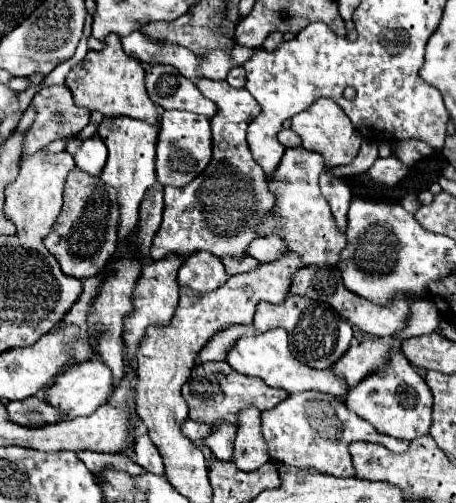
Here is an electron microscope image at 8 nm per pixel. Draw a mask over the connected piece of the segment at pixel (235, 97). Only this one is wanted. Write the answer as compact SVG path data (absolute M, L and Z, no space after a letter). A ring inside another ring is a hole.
M200 79L196 87L218 107L216 115L210 119L214 157L204 173L186 187L164 189L164 219L150 247L150 257L154 261L168 253L186 257L196 251L210 251L216 257L244 255L248 243L256 237L256 227L274 203L264 171L252 159L246 143L246 129L260 113L256 99L244 87L236 89L226 81L216 83L212 79Z

